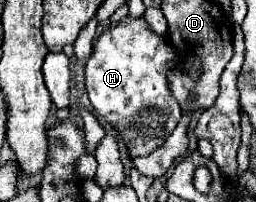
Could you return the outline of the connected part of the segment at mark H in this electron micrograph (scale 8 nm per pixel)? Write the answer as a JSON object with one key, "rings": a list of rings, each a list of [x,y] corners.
{"rings":[[[125,17],[117,25],[107,27],[99,39],[95,41],[93,53],[85,65],[85,87],[89,101],[97,115],[105,117],[113,129],[121,135],[127,151],[131,157],[143,157],[153,153],[157,145],[165,143],[165,137],[177,127],[177,121],[181,119],[181,107],[175,101],[175,97],[169,91],[167,75],[177,69],[177,53],[173,45],[169,43],[167,35],[159,35],[149,29],[145,17]]]}

